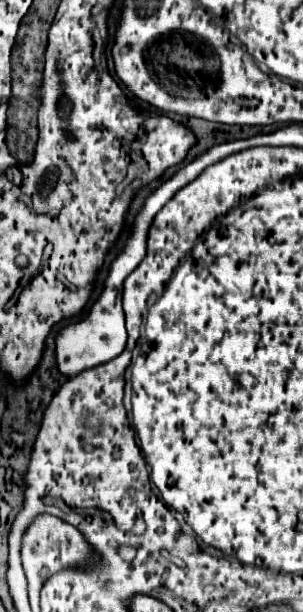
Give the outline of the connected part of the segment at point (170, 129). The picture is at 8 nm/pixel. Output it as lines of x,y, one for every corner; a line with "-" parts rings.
164,116
164,122
160,122
154,132
146,132
144,136
146,140
142,142
142,152
148,164
140,186
148,186
168,168
184,162
198,142
196,134
184,122
176,122
168,116

